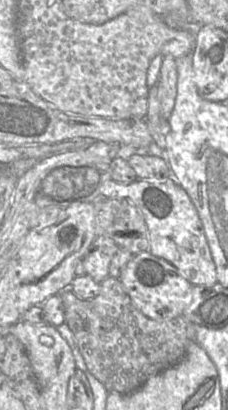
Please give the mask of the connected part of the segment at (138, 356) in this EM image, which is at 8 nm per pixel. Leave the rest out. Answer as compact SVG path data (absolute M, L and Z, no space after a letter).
M107 277L106 279L104 279L100 283L99 294L90 300L82 300L78 298L70 289L65 289L57 295L59 295L62 300L64 314L65 314L65 324L67 324L70 330L72 331L74 339L84 358L88 370L97 380L99 380L106 387L106 389L109 392L113 391L113 392L118 392L120 394L132 393L138 388L140 388L152 376L155 376L160 372L164 371L165 369L177 364L184 357L188 346L191 343L195 342L196 327L203 327L203 326L196 326L195 324L189 322L182 316L168 321L157 321L148 318L134 306L119 279L113 277Z

